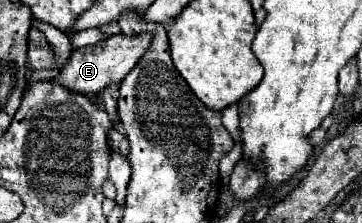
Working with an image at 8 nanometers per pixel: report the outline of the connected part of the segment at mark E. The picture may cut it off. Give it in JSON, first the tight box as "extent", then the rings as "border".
{"extent":[54,32,152,92],"border":[[[144,32],[138,36],[124,36],[124,34],[116,34],[110,36],[94,46],[84,46],[84,48],[76,48],[68,60],[68,64],[60,70],[60,76],[54,80],[60,86],[72,90],[72,92],[100,92],[102,88],[110,86],[110,84],[120,84],[122,78],[138,64],[138,60],[142,58],[142,54],[148,50],[152,42],[152,34]]]}

